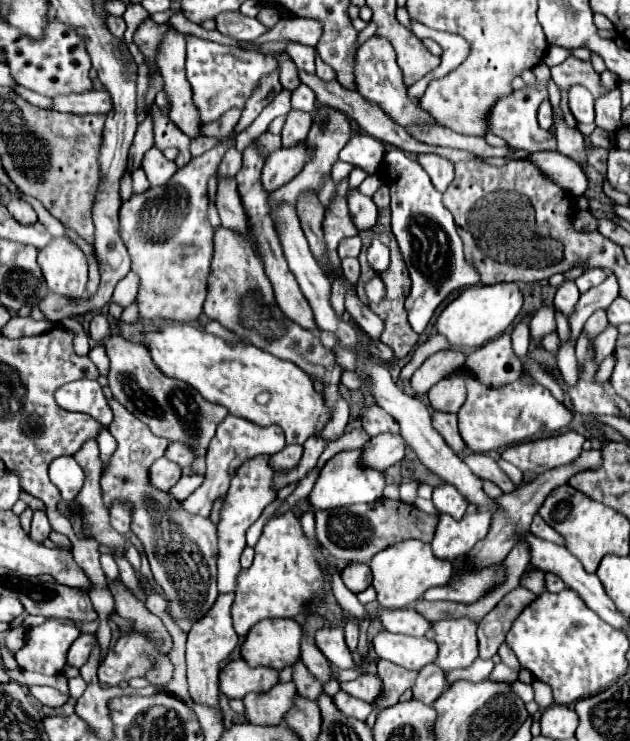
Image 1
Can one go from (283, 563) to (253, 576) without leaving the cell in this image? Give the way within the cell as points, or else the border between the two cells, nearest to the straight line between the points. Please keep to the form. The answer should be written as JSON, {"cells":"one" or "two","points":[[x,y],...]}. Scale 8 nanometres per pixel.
{"cells":"one","points":[[268,574]]}

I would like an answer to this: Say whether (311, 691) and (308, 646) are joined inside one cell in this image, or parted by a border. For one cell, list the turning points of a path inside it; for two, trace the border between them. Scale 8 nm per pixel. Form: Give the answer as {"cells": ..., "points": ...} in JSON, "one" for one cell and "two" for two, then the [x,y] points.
{"cells":"two","points":[[300,660],[310,670],[310,673],[313,673],[323,684]]}

